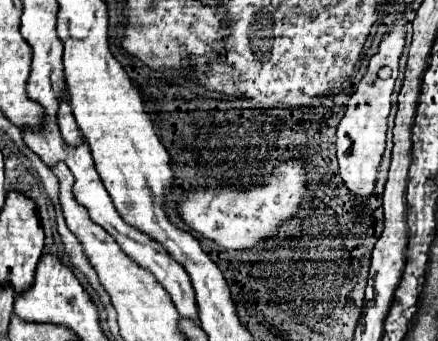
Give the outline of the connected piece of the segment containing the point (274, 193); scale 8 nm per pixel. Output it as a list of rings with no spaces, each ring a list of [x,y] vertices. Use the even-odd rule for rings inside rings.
[[[301,159],[281,161],[269,177],[249,191],[239,189],[215,189],[215,191],[189,191],[177,201],[179,217],[199,235],[219,243],[225,249],[251,249],[263,239],[271,239],[279,233],[279,227],[297,215],[297,209],[305,201],[309,187],[307,167]]]

